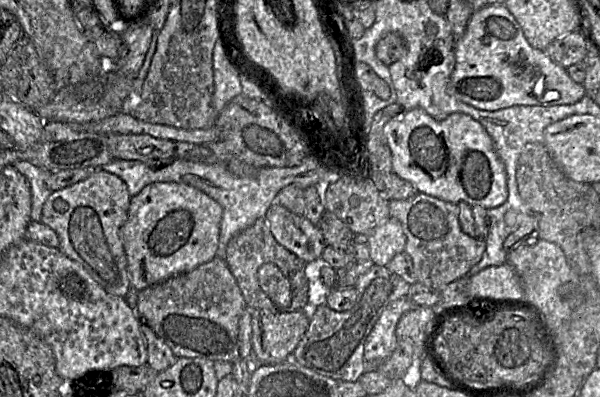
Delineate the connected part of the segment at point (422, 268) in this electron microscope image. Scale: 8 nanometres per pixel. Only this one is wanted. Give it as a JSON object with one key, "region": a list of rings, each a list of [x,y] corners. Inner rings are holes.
{"region":[[[417,193],[406,200],[389,201],[389,218],[396,219],[406,236],[404,252],[412,259],[417,282],[436,291],[441,291],[447,284],[465,277],[470,269],[482,258],[486,243],[463,232],[459,222],[457,204],[443,201],[424,193]]]}

